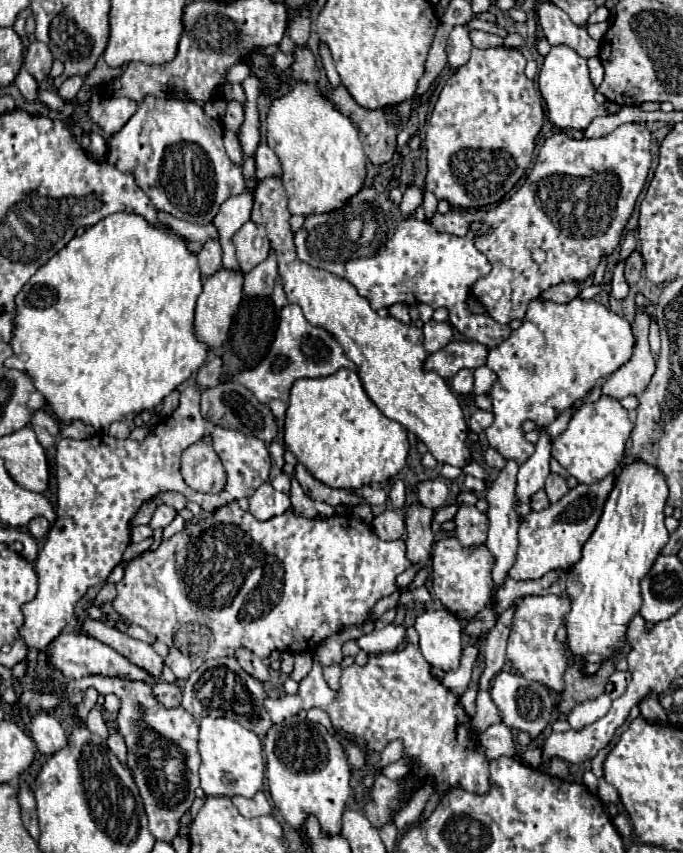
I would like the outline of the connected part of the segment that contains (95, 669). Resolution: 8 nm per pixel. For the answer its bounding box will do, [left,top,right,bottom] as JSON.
[46,633,154,683]

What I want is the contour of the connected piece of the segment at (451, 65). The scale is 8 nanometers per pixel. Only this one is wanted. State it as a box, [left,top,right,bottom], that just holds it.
[446,25,472,71]

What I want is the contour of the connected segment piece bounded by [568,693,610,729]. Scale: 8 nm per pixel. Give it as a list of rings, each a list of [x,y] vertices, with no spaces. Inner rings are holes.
[[[604,693],[592,701],[582,701],[576,705],[572,715],[568,715],[568,723],[574,729],[582,729],[588,723],[594,723],[596,719],[602,717],[602,711],[608,711],[610,707],[610,697]]]

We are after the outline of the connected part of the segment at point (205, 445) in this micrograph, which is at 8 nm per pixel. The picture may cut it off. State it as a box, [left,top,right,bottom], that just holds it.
[182,439,226,493]

